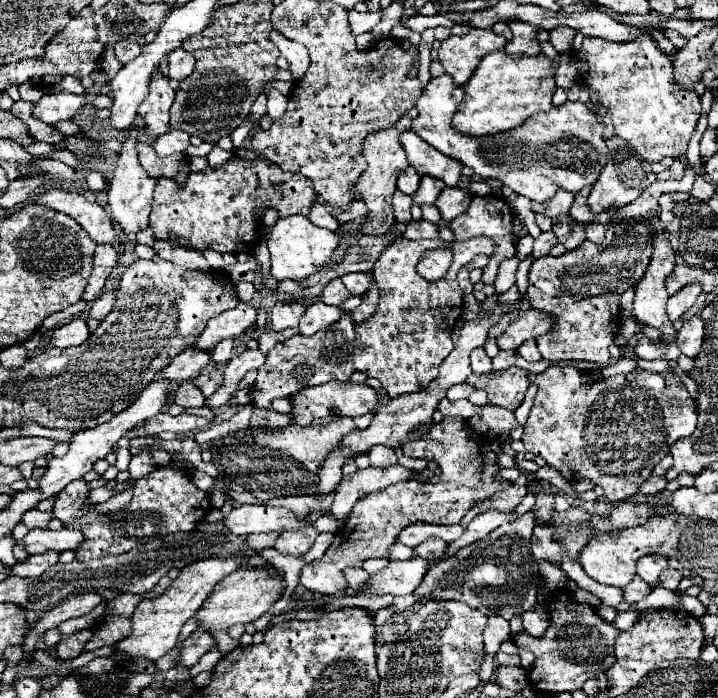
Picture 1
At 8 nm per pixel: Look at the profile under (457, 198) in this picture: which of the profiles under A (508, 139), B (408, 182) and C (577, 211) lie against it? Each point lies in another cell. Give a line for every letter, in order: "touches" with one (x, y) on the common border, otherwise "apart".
A: apart
B: apart
C: apart

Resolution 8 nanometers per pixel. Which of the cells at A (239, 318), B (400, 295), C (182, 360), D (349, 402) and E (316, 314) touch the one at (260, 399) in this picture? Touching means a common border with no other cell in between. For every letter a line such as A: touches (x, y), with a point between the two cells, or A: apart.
A: apart
B: touches (354, 347)
C: apart
D: touches (319, 385)
E: touches (323, 328)

